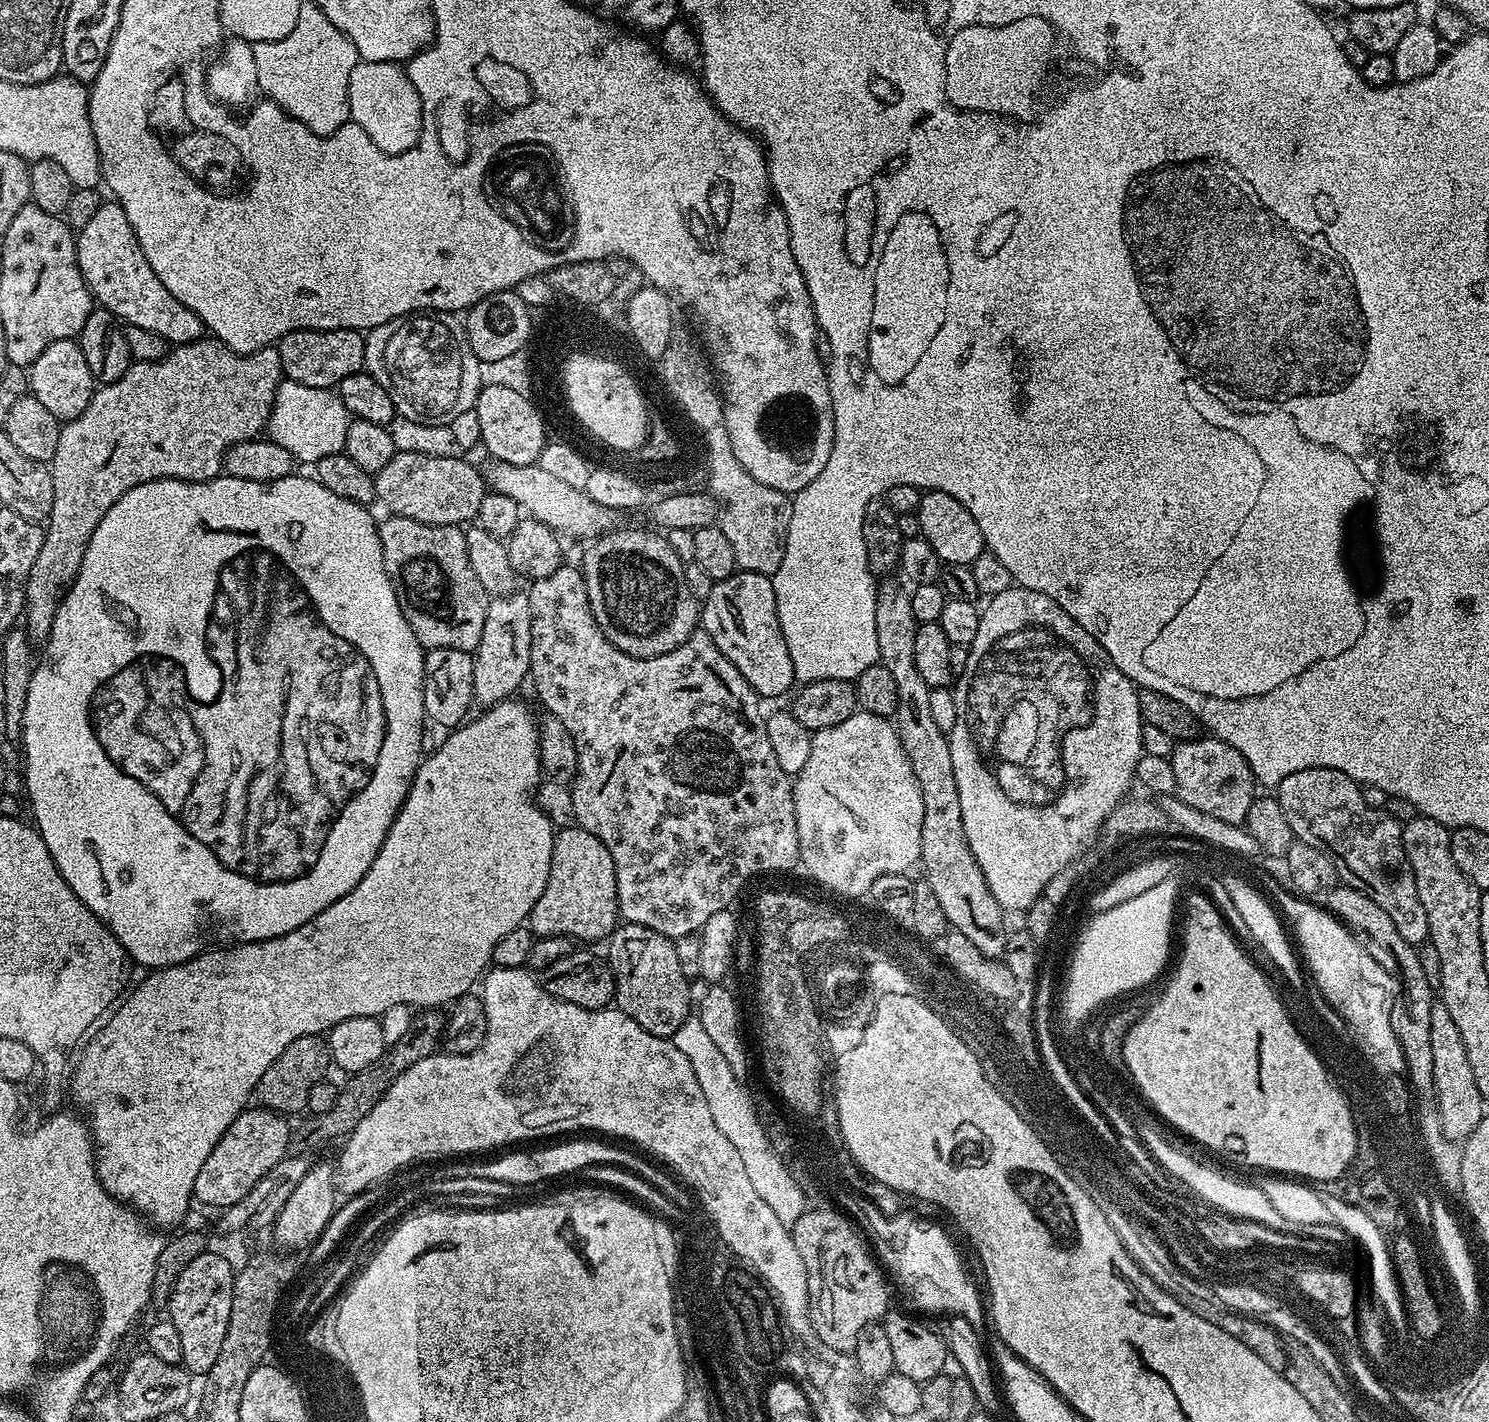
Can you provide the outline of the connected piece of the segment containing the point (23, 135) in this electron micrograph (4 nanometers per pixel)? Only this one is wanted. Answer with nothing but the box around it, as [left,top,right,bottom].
[2,74,102,189]

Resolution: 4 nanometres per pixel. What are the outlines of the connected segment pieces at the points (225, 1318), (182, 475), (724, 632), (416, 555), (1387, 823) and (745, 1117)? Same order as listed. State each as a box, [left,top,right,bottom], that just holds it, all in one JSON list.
[[166,1250,234,1377],[22,338,285,641],[702,570,797,698],[379,515,492,653],[1274,768,1428,946],[670,1018,806,1226]]

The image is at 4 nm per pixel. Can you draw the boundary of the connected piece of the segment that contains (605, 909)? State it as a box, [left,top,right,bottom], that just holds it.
[529,835,619,942]

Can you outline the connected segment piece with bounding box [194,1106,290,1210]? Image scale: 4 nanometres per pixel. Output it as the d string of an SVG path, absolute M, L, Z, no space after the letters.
M263 1106L245 1108L239 1116L234 1118L234 1122L226 1130L226 1134L222 1134L218 1146L214 1146L214 1150L210 1150L210 1158L206 1158L202 1170L198 1170L198 1178L194 1182L195 1199L209 1204L212 1208L218 1208L217 1210L225 1210L234 1206L236 1202L241 1202L242 1198L245 1198L246 1194L254 1189L255 1184L267 1174L272 1166L289 1155L288 1124L284 1120L287 1119L281 1113L270 1112Z

